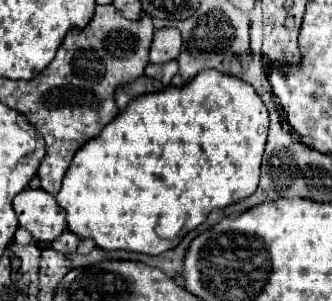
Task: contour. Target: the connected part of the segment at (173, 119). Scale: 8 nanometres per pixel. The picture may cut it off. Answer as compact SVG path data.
M203 70L199 72L193 80L183 84L181 88L177 86L167 86L159 94L143 94L143 98L135 98L135 102L129 102L125 110L121 110L115 120L111 120L99 136L87 140L73 156L71 166L67 168L67 174L63 178L63 186L55 200L59 206L67 212L67 226L71 232L75 232L81 238L93 238L95 244L103 250L131 250L131 252L141 252L141 254L151 254L157 256L173 246L179 244L179 240L193 228L205 222L207 214L215 208L225 208L237 200L243 200L251 196L257 190L259 184L259 166L261 166L261 156L265 150L265 140L267 140L267 128L269 128L269 116L263 100L257 96L251 84L227 76L219 70Z

